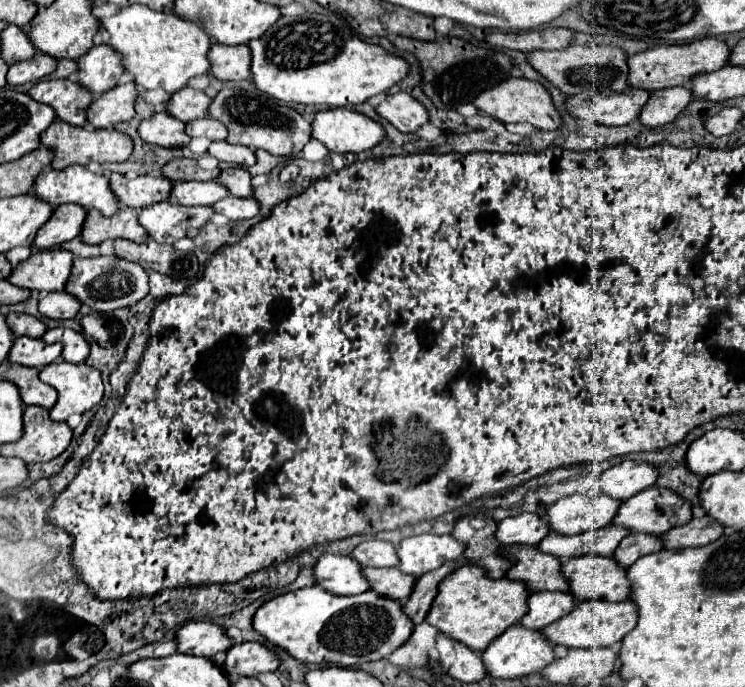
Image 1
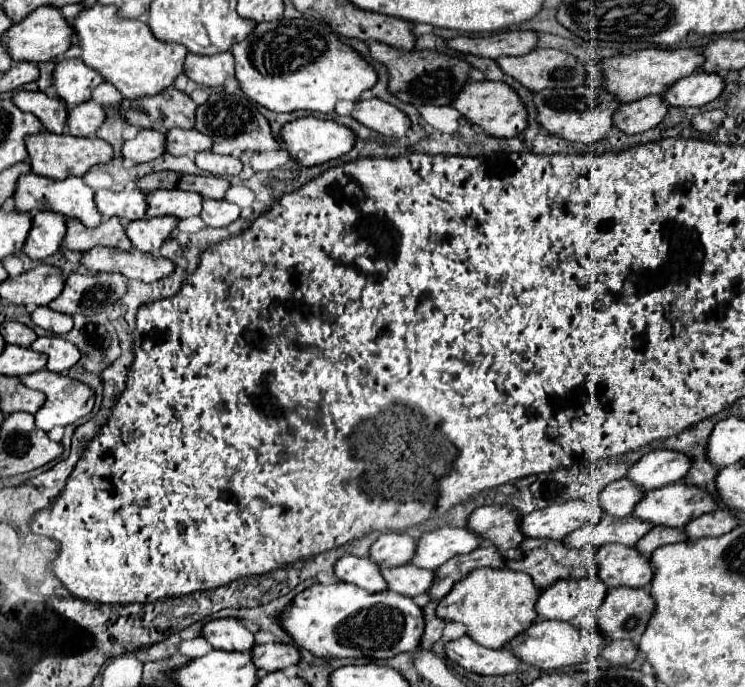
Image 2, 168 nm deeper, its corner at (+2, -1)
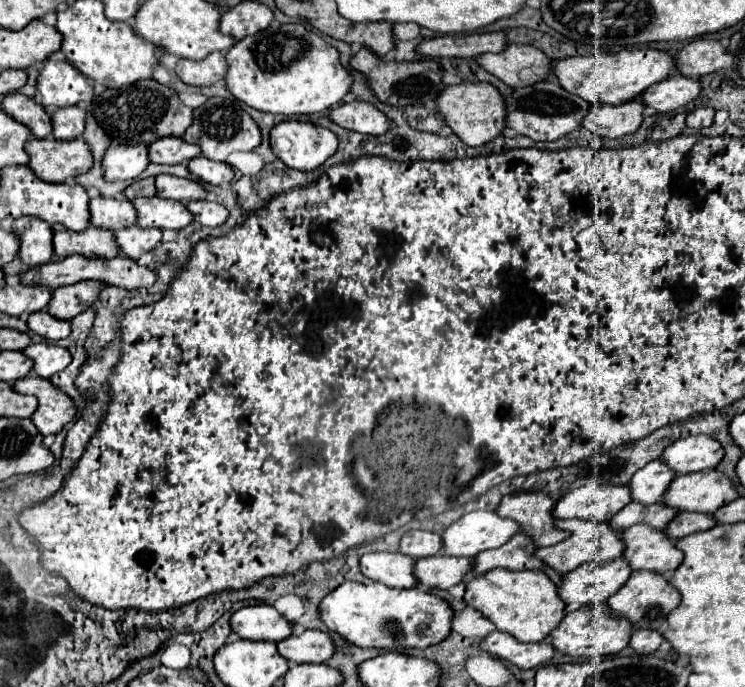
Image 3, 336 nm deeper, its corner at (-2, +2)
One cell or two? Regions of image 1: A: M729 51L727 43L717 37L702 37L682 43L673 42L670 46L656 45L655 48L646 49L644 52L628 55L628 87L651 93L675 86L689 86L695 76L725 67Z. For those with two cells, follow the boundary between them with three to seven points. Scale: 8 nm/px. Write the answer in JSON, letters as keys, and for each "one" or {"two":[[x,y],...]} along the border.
{"A":"one"}

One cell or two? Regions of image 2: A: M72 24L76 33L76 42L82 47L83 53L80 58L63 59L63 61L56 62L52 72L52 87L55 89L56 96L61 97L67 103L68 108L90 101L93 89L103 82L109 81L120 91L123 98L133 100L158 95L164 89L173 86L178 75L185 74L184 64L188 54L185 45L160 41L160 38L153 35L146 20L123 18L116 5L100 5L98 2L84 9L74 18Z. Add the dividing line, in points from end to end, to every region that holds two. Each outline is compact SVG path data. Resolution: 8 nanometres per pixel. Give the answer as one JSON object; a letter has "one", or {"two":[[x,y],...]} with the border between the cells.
{"A":{"two":[[79,58],[92,66],[105,81]]}}

